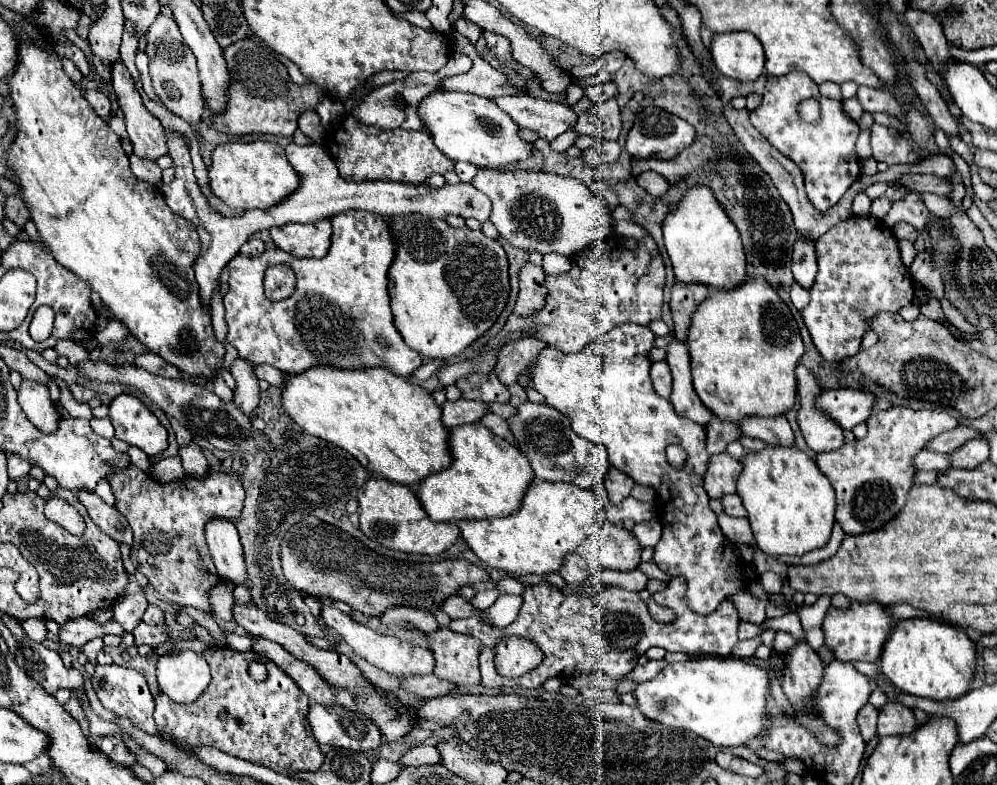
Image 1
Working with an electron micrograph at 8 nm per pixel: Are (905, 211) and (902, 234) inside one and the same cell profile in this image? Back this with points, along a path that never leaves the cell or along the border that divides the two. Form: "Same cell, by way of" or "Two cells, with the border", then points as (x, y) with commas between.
Two cells, with the border (892, 229), (899, 222), (911, 224), (918, 232), (918, 238), (914, 243)

